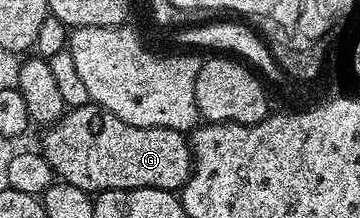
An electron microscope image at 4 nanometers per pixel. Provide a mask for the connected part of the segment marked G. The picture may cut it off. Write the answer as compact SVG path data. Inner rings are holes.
M87 104L85 106L75 106L67 109L66 115L63 116L54 125L45 127L42 138L42 146L40 145L40 152L48 160L50 167L54 169L55 175L61 181L72 184L76 188L85 190L87 192L101 192L103 190L135 190L136 188L156 188L157 190L172 190L175 192L181 191L182 186L190 178L194 169L194 156L190 152L190 144L187 135L180 130L173 130L172 128L144 128L143 126L133 126L124 120L120 120L120 116L116 116L112 112L108 112L103 106L96 106Z

